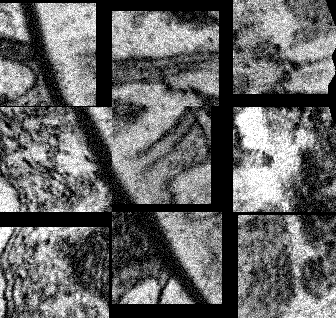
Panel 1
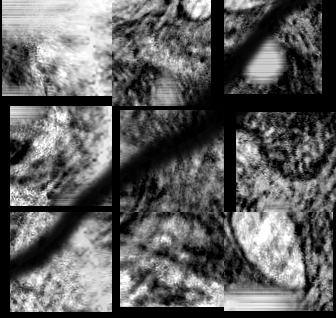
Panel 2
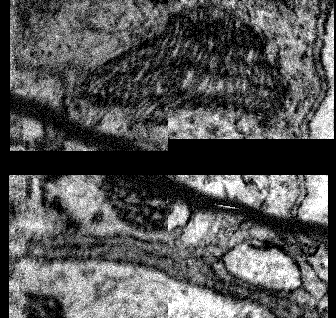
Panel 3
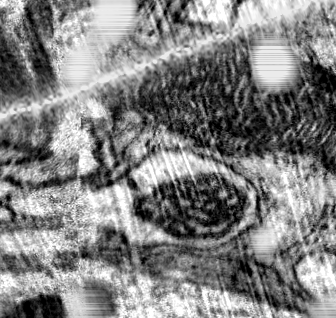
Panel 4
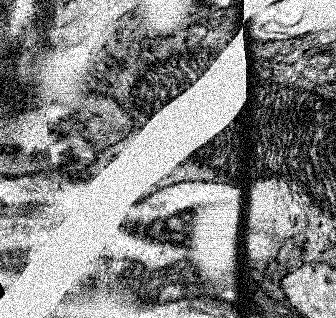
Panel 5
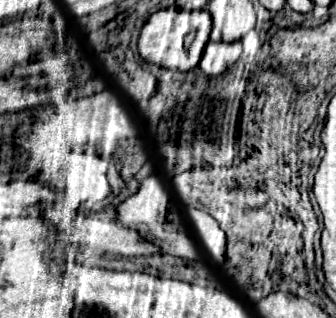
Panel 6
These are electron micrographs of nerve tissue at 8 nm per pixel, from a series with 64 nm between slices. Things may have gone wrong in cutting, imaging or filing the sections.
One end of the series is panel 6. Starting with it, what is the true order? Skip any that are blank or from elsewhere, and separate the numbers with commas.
6, 1, 3, 4, 5, 2

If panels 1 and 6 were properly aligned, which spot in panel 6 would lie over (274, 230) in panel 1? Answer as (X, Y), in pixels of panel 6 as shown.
(76, 76)

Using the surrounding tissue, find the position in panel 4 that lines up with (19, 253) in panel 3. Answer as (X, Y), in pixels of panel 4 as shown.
(77, 249)

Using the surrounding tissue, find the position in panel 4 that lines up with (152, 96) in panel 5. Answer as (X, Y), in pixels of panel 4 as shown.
(153, 94)

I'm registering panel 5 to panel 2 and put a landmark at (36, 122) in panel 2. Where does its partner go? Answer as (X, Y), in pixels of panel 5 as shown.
(22, 126)

